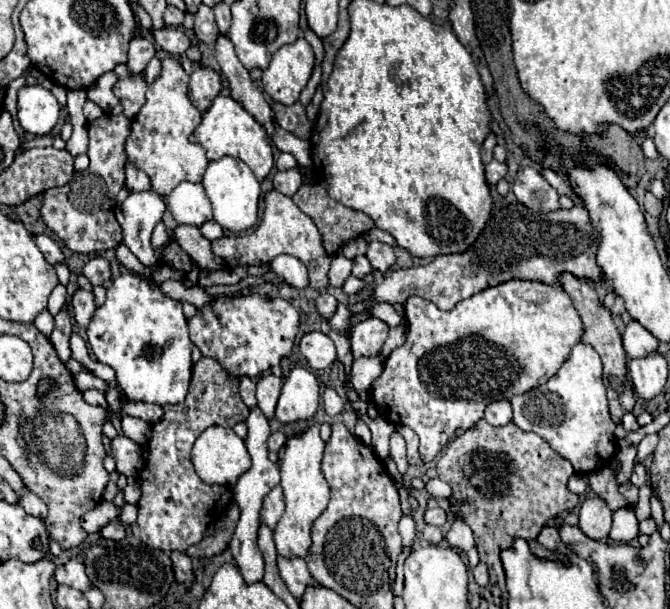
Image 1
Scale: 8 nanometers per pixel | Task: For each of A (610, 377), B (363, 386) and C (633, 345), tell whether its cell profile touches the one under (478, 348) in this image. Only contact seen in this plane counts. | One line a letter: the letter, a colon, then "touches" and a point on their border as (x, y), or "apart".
A: touches (575, 308)
B: touches (376, 377)
C: apart

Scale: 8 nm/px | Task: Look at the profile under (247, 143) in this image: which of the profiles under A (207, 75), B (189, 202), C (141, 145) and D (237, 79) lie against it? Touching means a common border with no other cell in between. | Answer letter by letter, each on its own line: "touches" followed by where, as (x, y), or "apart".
A: touches (211, 102)
B: apart
C: touches (199, 143)
D: touches (251, 115)

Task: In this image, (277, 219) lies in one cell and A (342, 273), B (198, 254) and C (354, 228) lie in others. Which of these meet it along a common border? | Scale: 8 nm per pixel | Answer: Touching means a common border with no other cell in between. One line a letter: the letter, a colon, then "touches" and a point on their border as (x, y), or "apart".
A: touches (327, 272)
B: touches (216, 255)
C: touches (313, 223)

